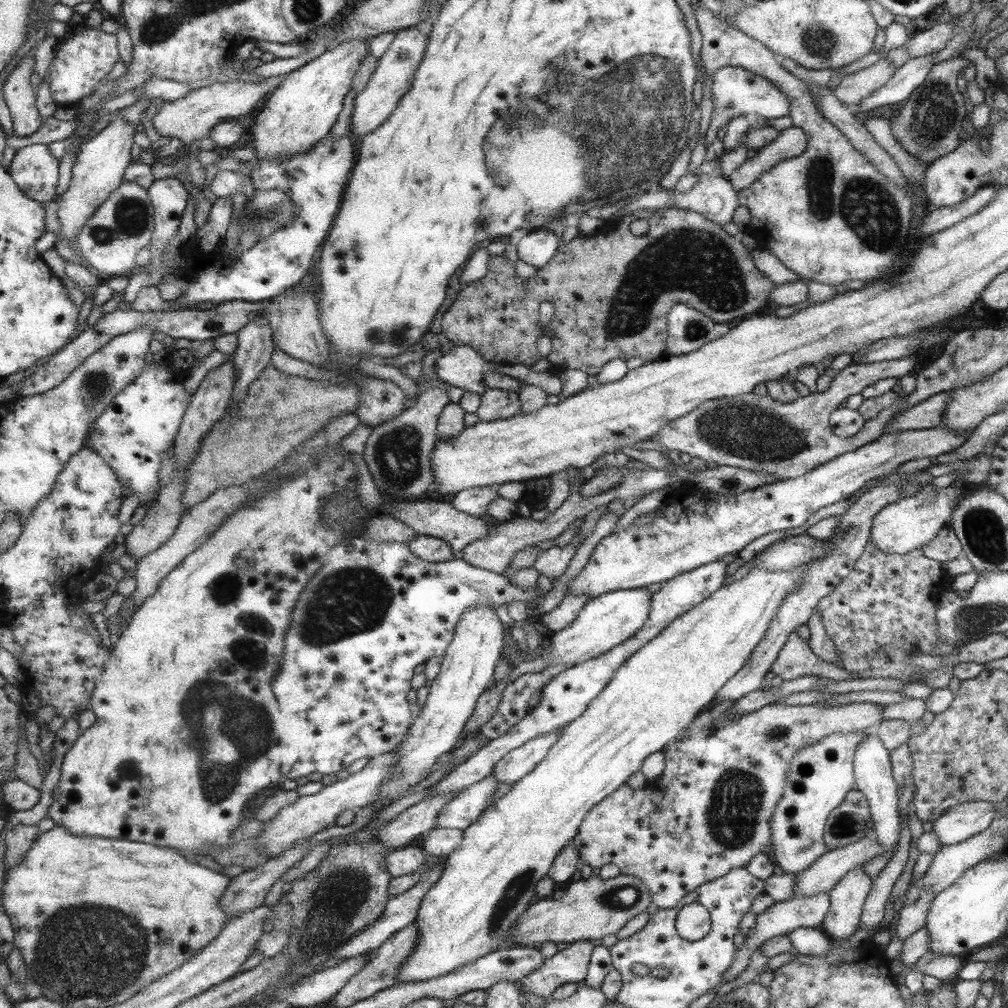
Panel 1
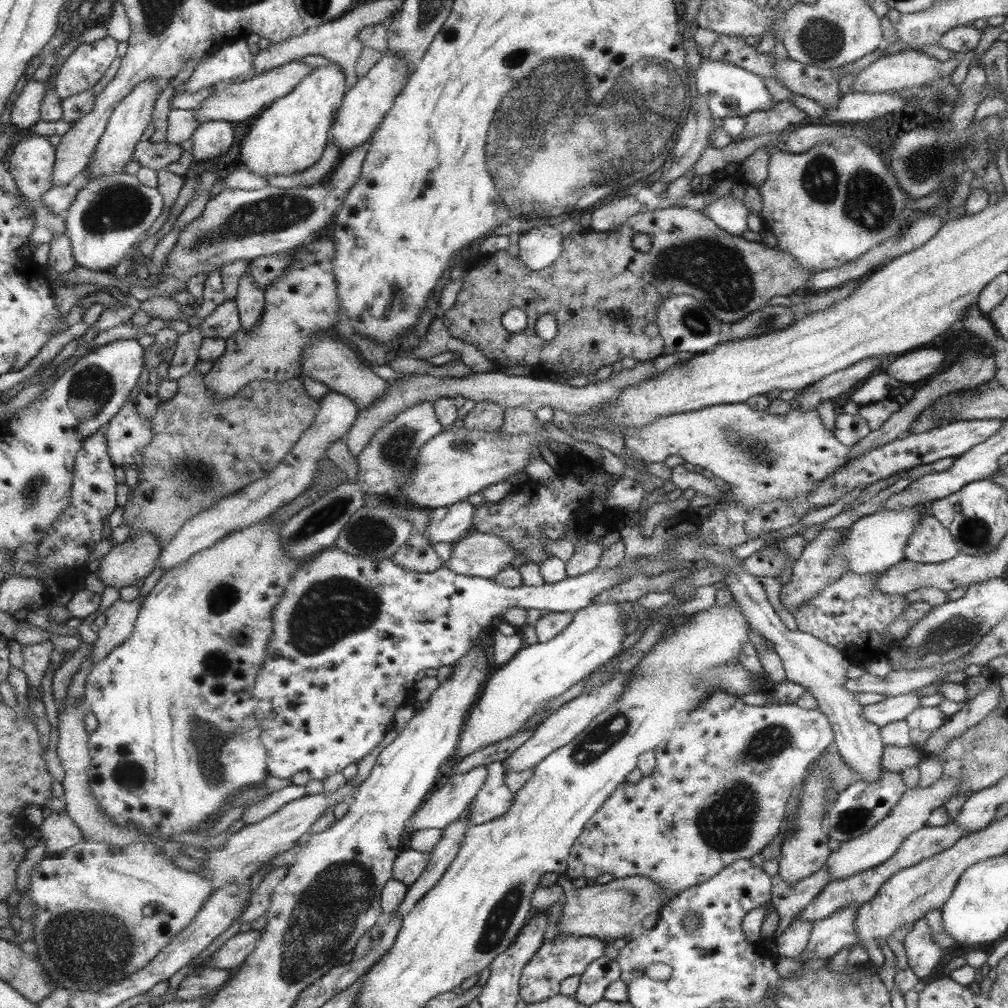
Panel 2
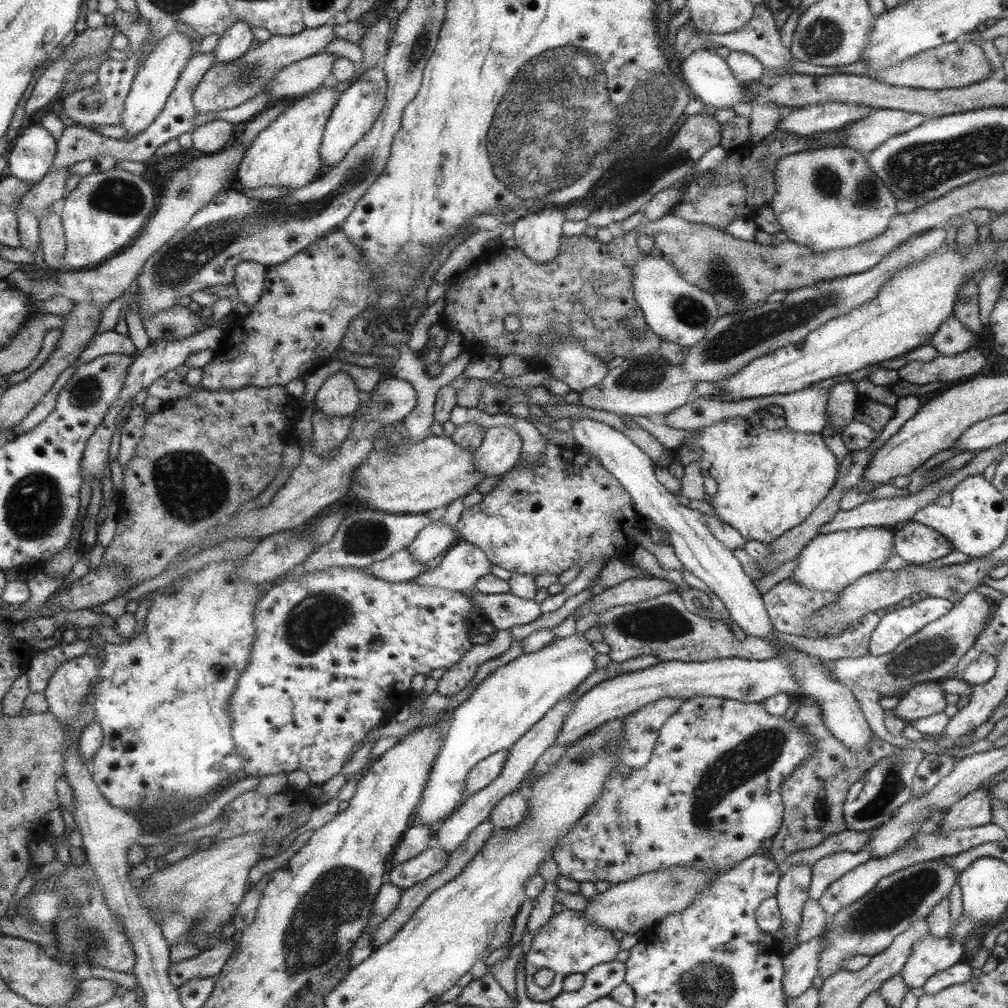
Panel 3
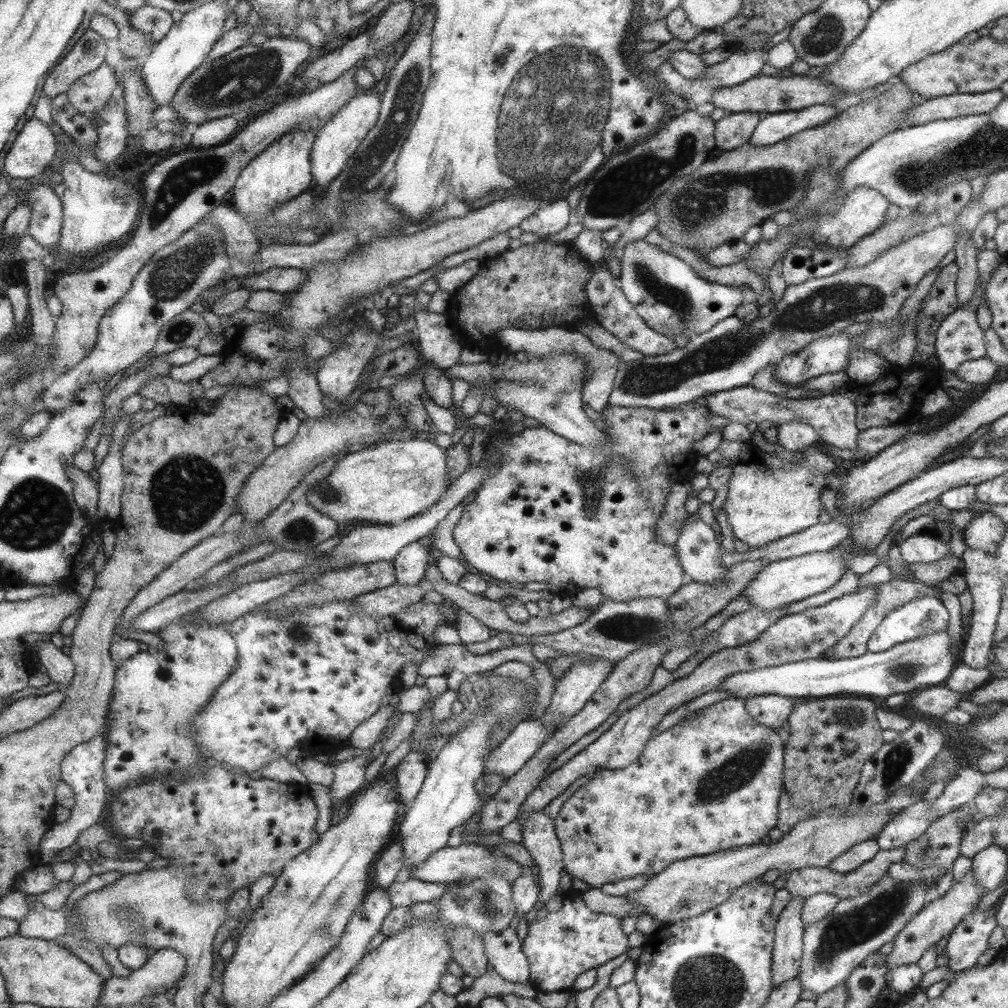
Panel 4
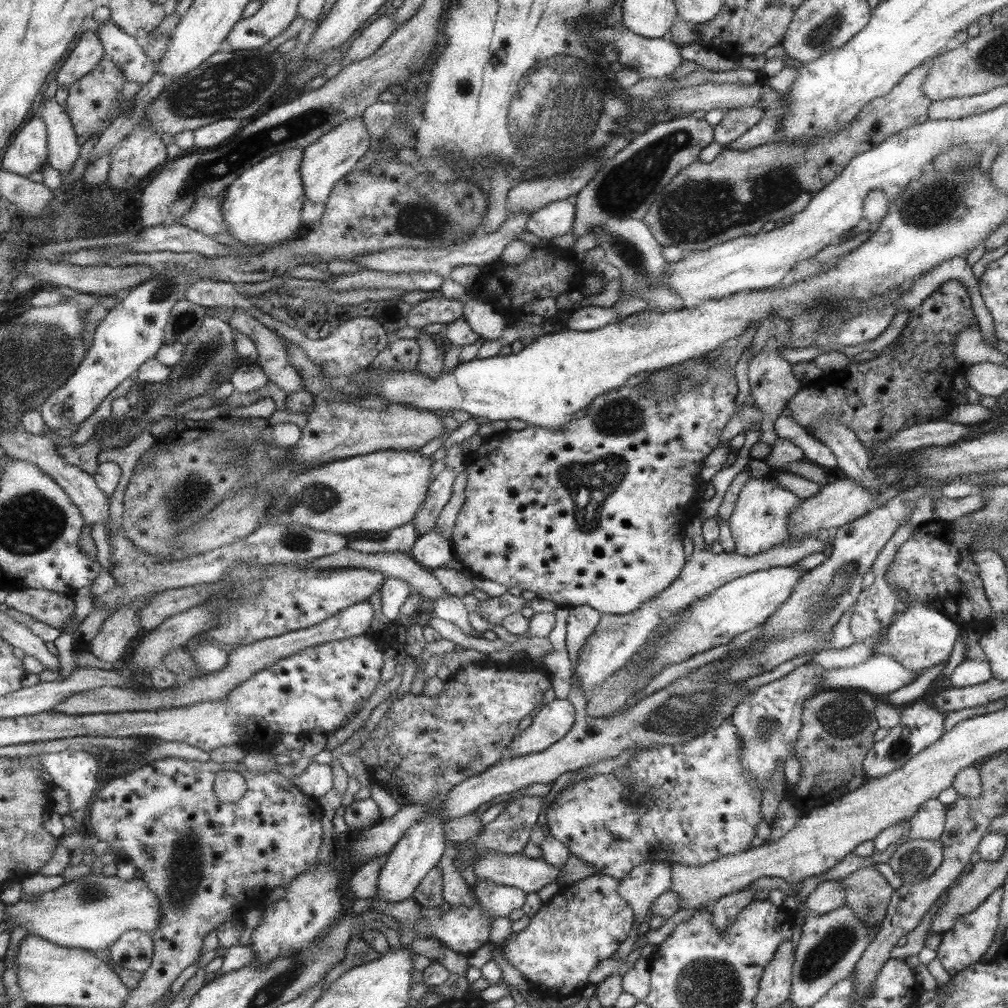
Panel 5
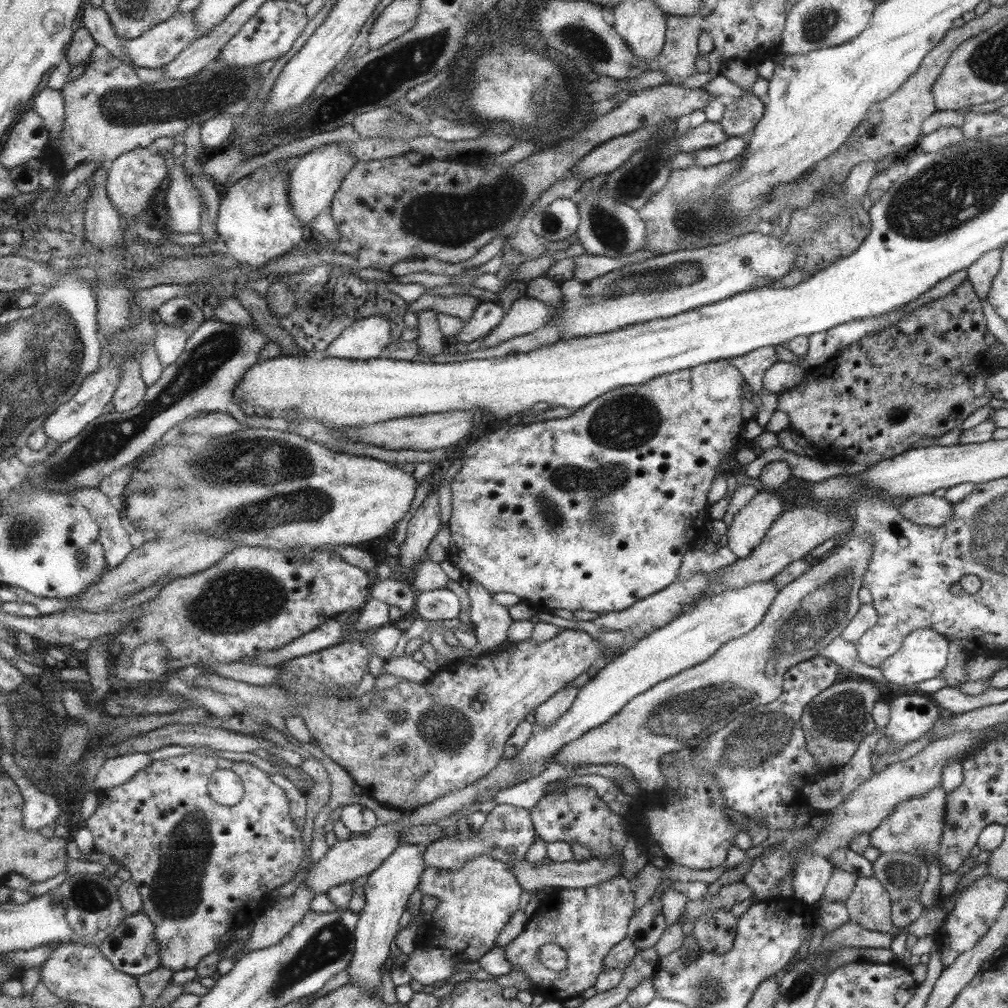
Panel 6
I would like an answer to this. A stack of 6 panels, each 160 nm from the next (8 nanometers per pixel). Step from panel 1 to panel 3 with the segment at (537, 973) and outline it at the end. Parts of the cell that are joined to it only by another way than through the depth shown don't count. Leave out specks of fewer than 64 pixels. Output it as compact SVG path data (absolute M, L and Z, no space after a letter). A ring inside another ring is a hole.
M565 909L553 914L539 930L533 934L532 944L525 956L525 988L529 1000L547 1002L555 999L563 990L564 979L569 975L581 974L597 967L597 964L615 961L619 952L619 942L613 938L611 930L589 924L583 911ZM541 969L553 972L553 979L546 987L539 987L533 981L533 975Z

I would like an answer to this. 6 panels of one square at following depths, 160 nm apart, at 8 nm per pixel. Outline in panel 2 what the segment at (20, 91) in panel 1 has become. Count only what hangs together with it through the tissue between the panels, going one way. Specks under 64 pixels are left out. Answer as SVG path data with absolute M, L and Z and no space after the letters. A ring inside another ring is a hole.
M29 80L14 102L11 122L15 127L31 128L39 122L42 115L42 104L48 93L48 81Z

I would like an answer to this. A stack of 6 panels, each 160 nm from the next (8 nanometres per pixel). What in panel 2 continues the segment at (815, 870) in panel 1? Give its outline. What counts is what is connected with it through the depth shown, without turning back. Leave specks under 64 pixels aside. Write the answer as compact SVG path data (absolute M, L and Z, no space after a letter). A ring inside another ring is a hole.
M943 777L925 788L913 787L905 789L900 799L893 805L893 808L881 819L879 823L871 827L863 835L852 838L848 842L839 843L839 848L828 855L825 865L832 880L847 878L858 872L873 868L888 858L891 858L901 843L912 832L927 827L927 818L935 808L942 806L948 798L956 792L956 786L960 784L957 777Z

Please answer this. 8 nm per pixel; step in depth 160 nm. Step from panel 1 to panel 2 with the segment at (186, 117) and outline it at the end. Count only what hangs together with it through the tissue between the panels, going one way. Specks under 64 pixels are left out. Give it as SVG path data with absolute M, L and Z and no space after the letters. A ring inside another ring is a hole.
M296 61L270 72L251 77L243 82L233 82L227 88L222 88L219 92L212 94L204 104L198 106L194 111L198 114L200 124L208 120L243 122L249 120L251 116L259 116L263 111L273 106L276 100L289 96L301 84L313 74L313 68L305 62Z

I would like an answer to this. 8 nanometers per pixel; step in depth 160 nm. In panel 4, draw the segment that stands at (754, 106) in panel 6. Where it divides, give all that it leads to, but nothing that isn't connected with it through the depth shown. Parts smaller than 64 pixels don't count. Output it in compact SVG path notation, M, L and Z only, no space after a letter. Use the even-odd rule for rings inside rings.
M729 113L714 122L714 146L722 151L730 151L747 143L758 122L757 113Z

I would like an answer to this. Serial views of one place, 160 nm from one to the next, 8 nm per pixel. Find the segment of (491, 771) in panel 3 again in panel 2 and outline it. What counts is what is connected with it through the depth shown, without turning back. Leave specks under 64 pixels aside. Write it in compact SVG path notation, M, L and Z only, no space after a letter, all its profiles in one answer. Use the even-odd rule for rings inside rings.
M488 765L473 767L466 773L453 774L440 789L434 791L427 798L422 807L412 816L409 829L412 832L428 828L443 830L450 824L456 823L478 797L478 792L483 788L488 776Z

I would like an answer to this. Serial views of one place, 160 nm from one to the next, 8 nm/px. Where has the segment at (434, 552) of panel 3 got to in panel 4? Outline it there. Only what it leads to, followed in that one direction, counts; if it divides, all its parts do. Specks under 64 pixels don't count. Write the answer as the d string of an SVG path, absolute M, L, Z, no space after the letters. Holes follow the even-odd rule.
M413 542L403 548L401 553L394 560L396 565L396 584L413 586L420 584L424 578L427 565L436 562L432 546L423 546L419 542Z

